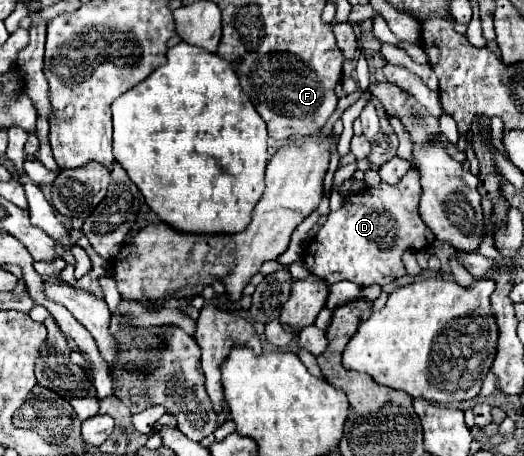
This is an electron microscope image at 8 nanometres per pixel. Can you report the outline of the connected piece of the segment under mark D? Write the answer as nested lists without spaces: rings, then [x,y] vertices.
[[[410,168],[398,184],[378,184],[366,188],[360,194],[350,194],[344,206],[330,212],[324,226],[318,230],[314,240],[304,250],[304,266],[324,278],[328,284],[336,284],[342,278],[350,278],[358,286],[388,284],[398,276],[406,274],[402,264],[404,250],[422,250],[434,242],[432,230],[422,222],[418,214],[420,202],[420,180],[418,170]]]

